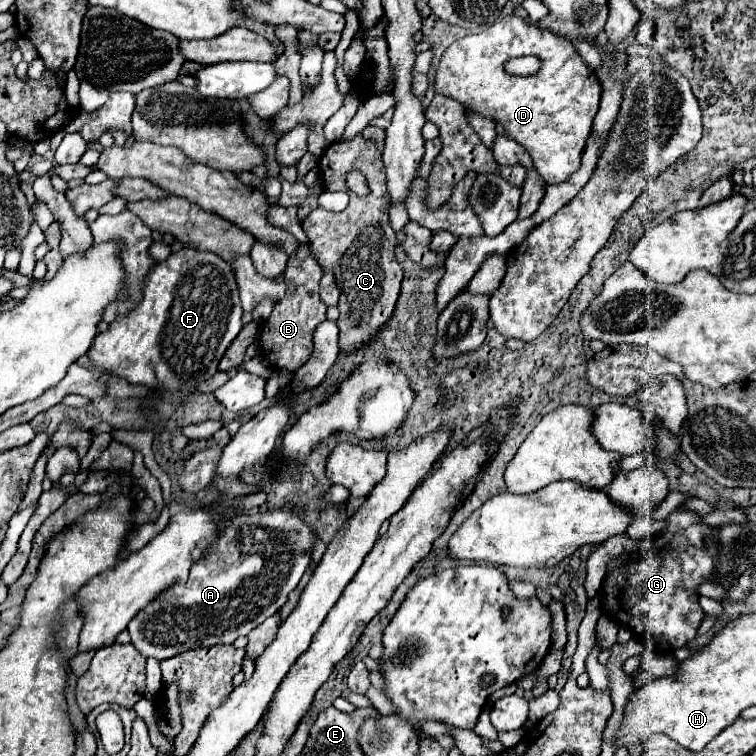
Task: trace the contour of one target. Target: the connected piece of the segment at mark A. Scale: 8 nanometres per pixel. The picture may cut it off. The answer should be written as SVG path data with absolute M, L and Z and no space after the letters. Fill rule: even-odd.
M274 510L264 514L240 514L236 520L224 526L220 538L190 570L186 584L176 584L160 594L152 604L148 604L132 622L128 624L128 632L132 636L132 644L144 654L146 658L166 660L176 654L182 654L192 648L200 646L214 646L214 644L232 644L238 636L248 636L258 624L262 624L268 616L278 612L306 572L310 564L310 550L312 550L312 528L296 514L286 510Z

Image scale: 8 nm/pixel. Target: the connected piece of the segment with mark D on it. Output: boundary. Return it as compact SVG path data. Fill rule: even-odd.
M516 14L506 16L504 20L496 22L494 26L486 28L480 34L464 36L456 40L442 56L438 72L436 72L436 92L444 94L448 98L454 98L458 102L464 102L464 106L476 106L480 114L488 114L492 120L500 120L506 134L512 134L516 142L520 142L530 158L534 160L534 170L546 184L562 184L570 180L574 172L580 170L582 152L586 148L586 140L592 130L594 116L598 112L600 102L600 82L596 82L596 74L584 64L582 56L576 52L572 42L548 32L540 30L534 22L528 18L520 18ZM502 54L512 56L524 56L532 54L542 60L542 66L532 76L512 76L502 68Z

